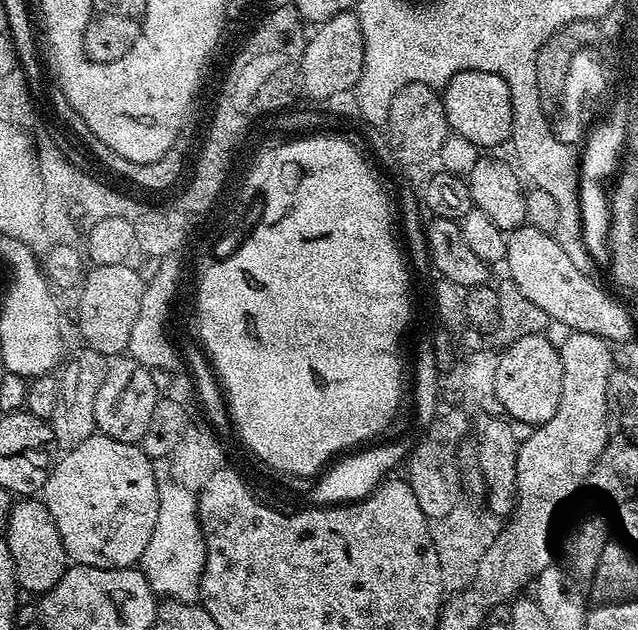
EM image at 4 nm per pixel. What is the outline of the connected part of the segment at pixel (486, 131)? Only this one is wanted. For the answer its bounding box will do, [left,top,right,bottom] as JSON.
[442,71,514,149]

